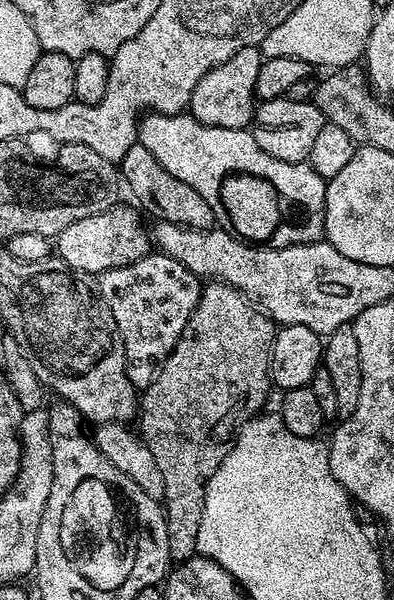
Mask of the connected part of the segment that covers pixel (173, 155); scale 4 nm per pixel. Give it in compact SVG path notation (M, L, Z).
M181 112L178 114L153 114L145 113L138 122L138 142L145 146L170 172L170 176L178 176L178 180L189 181L188 170L200 174L194 178L197 192L210 204L210 208L218 208L224 202L224 186L228 180L238 178L238 170L258 172L264 176L274 178L274 168L278 166L278 186L286 196L296 198L298 202L308 205L308 228L302 232L298 226L298 246L304 246L307 242L318 242L324 238L324 221L326 220L326 192L328 184L325 178L318 176L311 166L302 162L287 162L278 160L262 148L254 140L254 136L247 129L235 130L234 128L218 128L207 126L191 113Z

